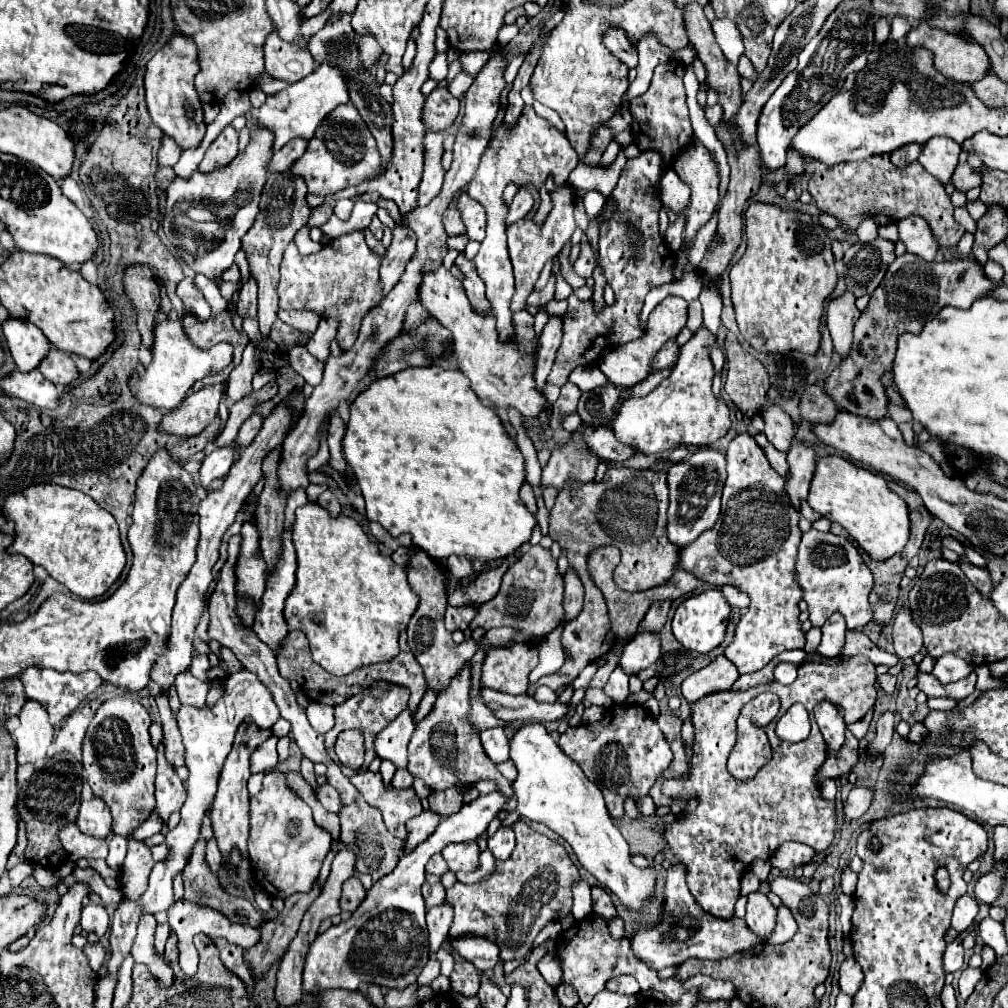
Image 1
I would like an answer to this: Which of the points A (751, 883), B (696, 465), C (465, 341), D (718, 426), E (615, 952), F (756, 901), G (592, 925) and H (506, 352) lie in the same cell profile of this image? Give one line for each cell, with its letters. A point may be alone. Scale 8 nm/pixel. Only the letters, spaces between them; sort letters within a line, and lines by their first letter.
A
B
C H
D
E G
F

